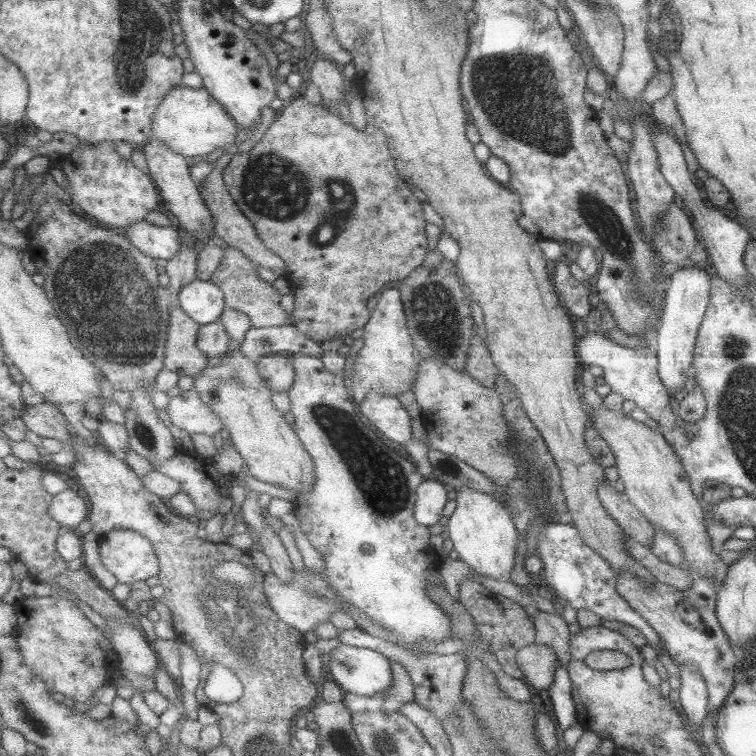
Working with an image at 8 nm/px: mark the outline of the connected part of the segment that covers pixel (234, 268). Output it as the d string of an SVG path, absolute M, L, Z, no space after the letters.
M226 245L225 259L222 265L213 275L212 281L220 286L226 295L226 308L244 312L252 320L255 328L271 328L273 326L293 325L293 314L287 314L281 306L281 294L270 282L265 282L259 272L257 264L253 259L247 257L237 247Z

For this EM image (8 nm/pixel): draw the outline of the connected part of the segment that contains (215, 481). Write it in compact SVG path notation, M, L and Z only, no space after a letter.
M180 449L173 458L169 458L167 462L159 462L159 460L151 460L153 470L161 471L171 478L183 484L184 492L191 497L197 515L199 517L213 516L218 513L218 505L226 502L230 497L231 483L236 481L235 474L221 474L215 466L215 462L211 458L203 457L193 450Z

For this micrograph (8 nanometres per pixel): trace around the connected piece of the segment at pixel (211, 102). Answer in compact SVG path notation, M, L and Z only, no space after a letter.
M179 86L171 90L170 94L166 94L163 104L155 113L152 138L157 138L159 143L187 158L197 156L214 158L221 152L233 156L239 153L238 146L233 144L239 130L241 130L239 124L235 122L235 118L231 118L227 108L218 99L211 96L204 87L197 89Z

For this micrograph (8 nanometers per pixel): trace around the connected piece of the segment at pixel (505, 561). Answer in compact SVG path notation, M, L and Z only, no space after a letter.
M457 487L456 491L457 508L447 525L449 537L454 542L454 550L473 573L481 574L485 578L508 580L507 576L515 563L519 536L510 511L490 495L470 490L470 487Z

